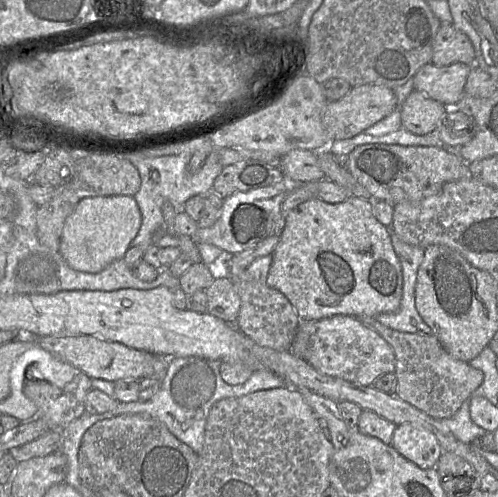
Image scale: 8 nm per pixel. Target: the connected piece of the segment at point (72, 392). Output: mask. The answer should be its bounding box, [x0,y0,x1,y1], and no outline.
[24,372,92,430]

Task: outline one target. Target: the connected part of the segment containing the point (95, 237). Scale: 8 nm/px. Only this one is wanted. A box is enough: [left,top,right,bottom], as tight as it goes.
[60,196,141,272]

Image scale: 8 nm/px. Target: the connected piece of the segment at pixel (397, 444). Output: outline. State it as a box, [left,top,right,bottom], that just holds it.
[391,423,444,469]

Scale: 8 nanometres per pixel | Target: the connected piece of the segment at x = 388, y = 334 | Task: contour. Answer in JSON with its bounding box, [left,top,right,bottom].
[359,317,482,420]

